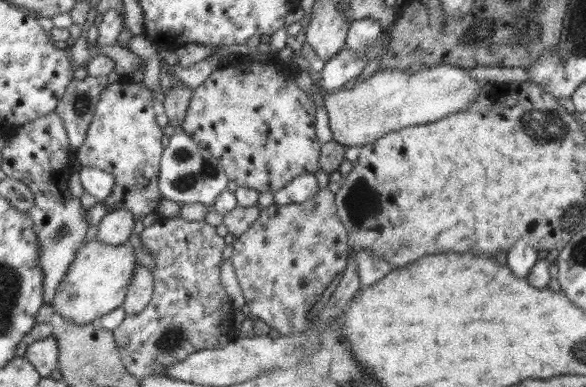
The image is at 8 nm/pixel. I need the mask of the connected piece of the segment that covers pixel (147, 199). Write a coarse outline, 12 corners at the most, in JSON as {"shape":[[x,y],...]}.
{"shape":[[148,87],[102,91],[81,167],[114,176],[102,205],[158,215],[164,135]]}

